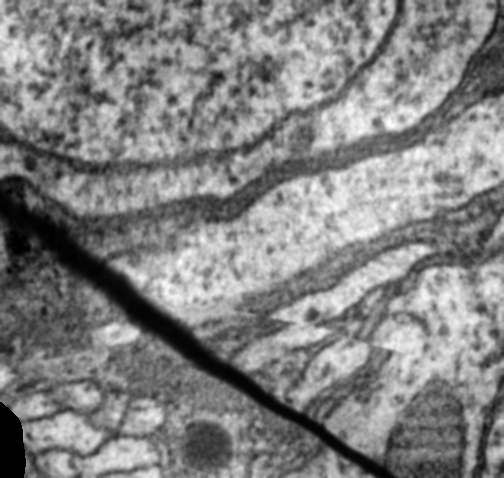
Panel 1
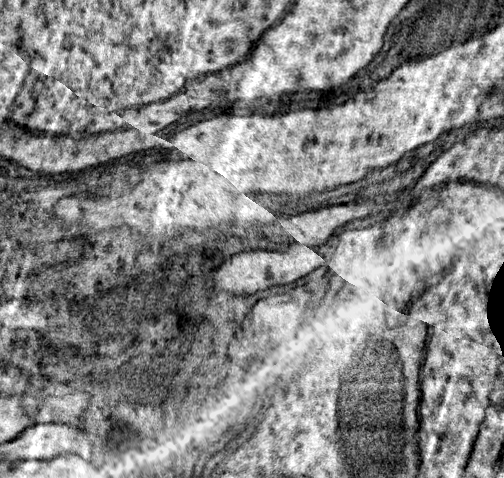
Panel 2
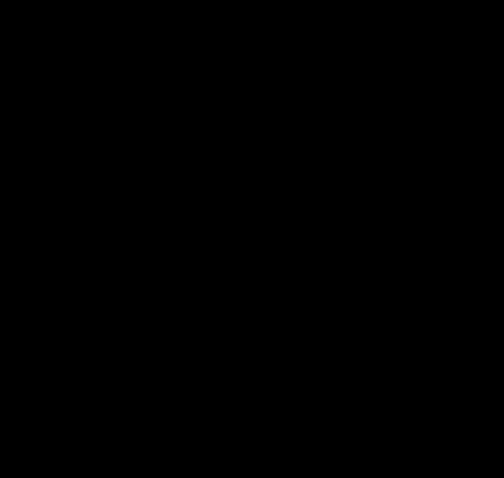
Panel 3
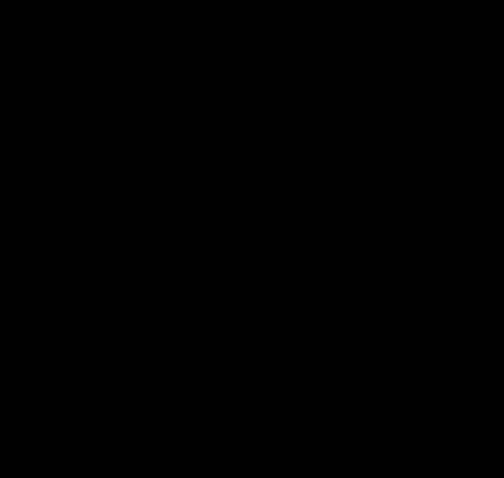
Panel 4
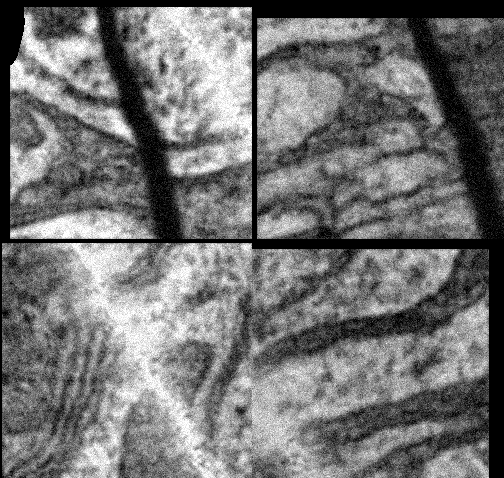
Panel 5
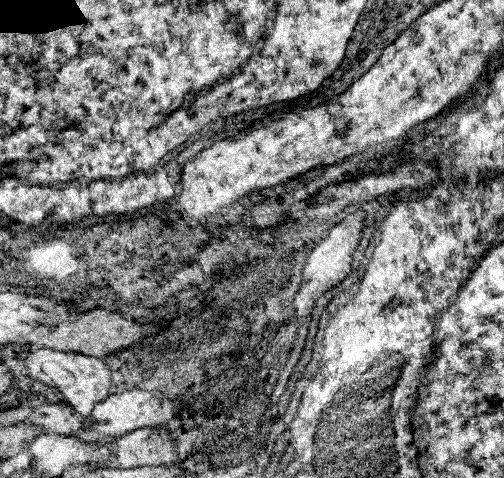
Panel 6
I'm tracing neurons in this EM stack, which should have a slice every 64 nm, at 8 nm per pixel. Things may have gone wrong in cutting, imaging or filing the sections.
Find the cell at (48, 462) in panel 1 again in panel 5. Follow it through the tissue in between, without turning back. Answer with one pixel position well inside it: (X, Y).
(353, 211)

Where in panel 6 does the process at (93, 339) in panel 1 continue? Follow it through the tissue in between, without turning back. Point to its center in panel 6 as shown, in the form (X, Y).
(83, 379)

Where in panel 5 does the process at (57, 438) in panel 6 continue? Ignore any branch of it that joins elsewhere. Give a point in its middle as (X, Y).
(395, 174)

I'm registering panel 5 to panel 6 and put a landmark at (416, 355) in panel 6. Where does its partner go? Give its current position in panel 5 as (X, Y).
(227, 346)

